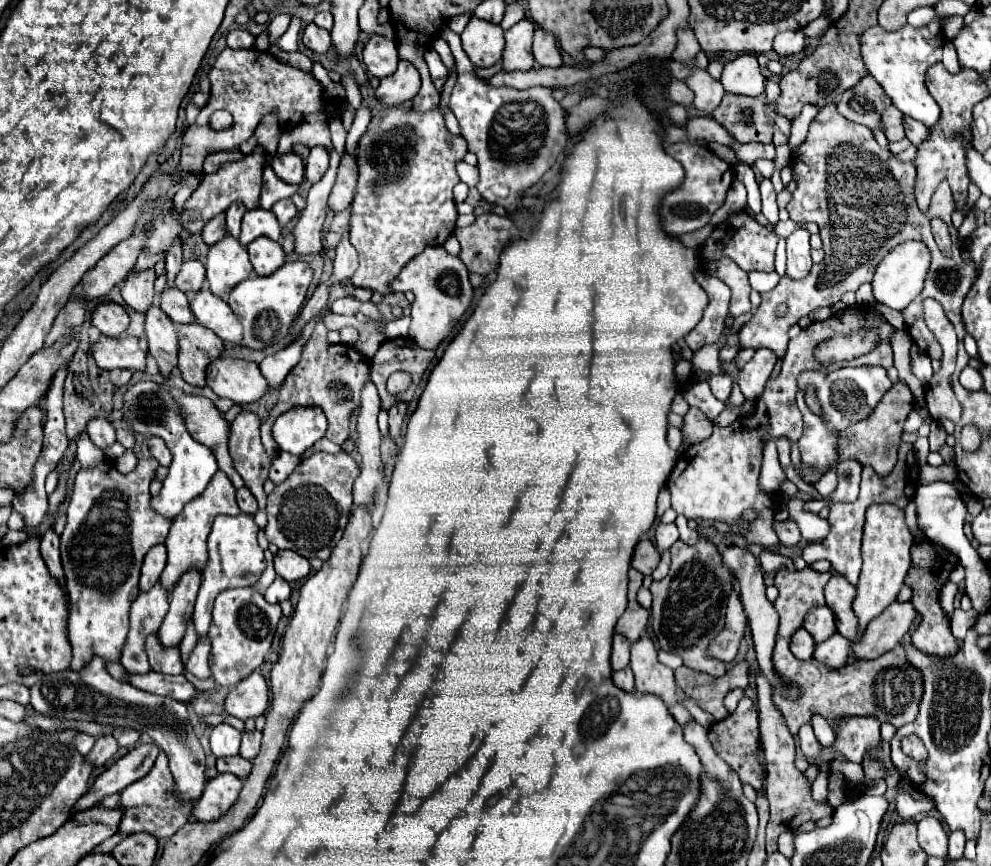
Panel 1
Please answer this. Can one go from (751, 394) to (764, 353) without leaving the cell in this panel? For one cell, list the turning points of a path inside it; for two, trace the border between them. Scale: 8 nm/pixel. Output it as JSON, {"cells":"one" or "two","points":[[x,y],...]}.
{"cells":"one","points":[[755,373]]}

